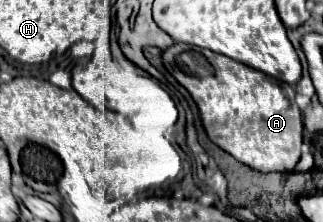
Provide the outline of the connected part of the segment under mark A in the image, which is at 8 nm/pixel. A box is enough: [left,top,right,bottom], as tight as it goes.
[162,43,302,173]

